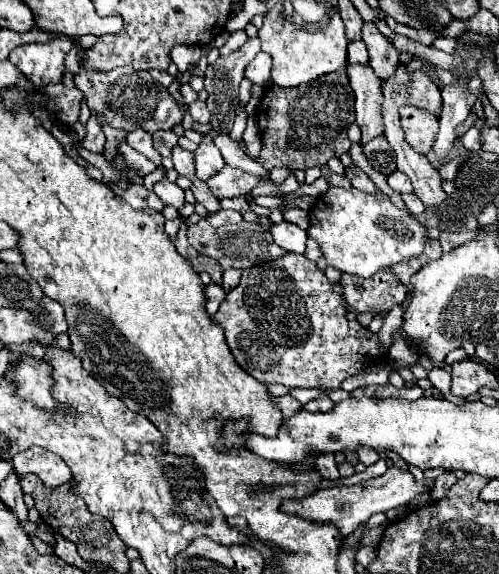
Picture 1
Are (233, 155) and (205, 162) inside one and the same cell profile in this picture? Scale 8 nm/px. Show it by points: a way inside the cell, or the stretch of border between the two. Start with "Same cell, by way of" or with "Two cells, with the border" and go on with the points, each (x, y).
Two cells, with the border (220, 133), (218, 134), (218, 136), (214, 138), (214, 144), (221, 150), (222, 156), (225, 160), (225, 165)

